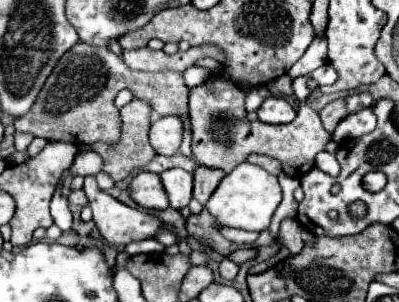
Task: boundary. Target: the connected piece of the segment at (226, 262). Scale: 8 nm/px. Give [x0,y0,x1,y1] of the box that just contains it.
[219,259,239,281]

